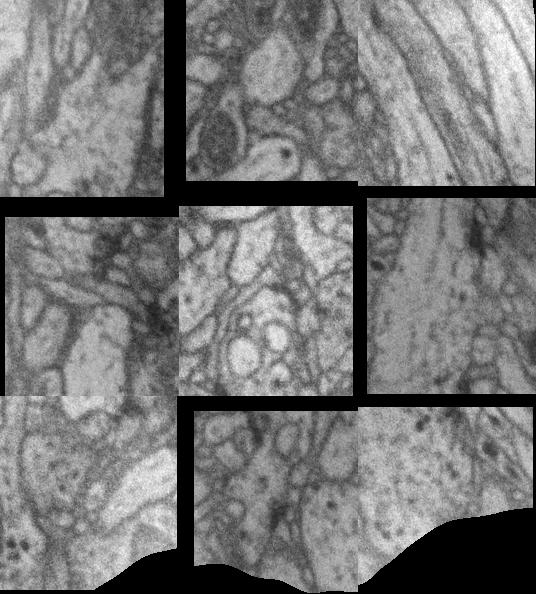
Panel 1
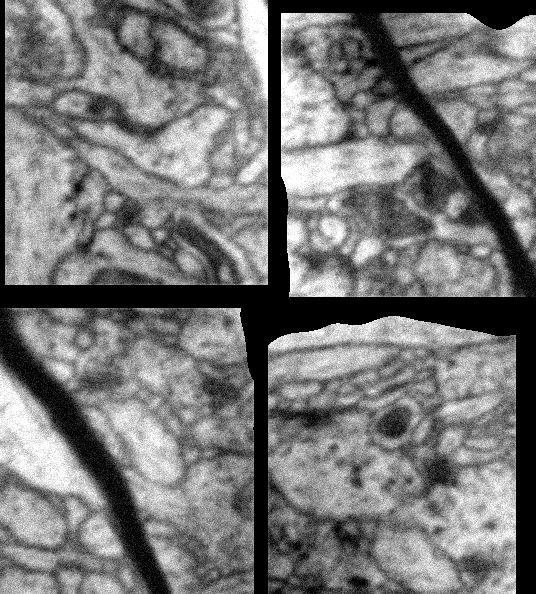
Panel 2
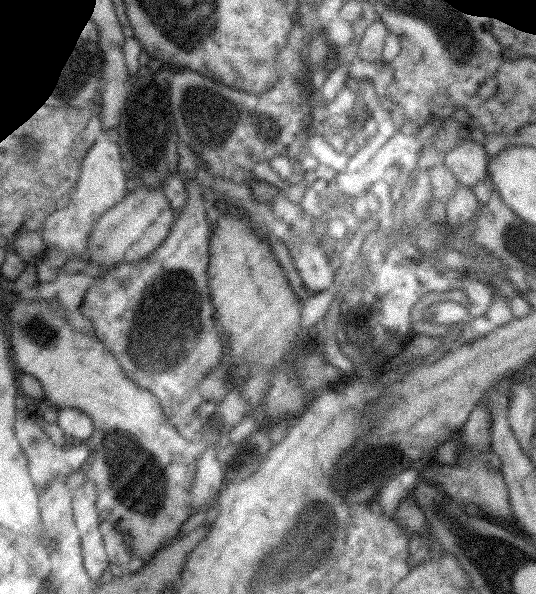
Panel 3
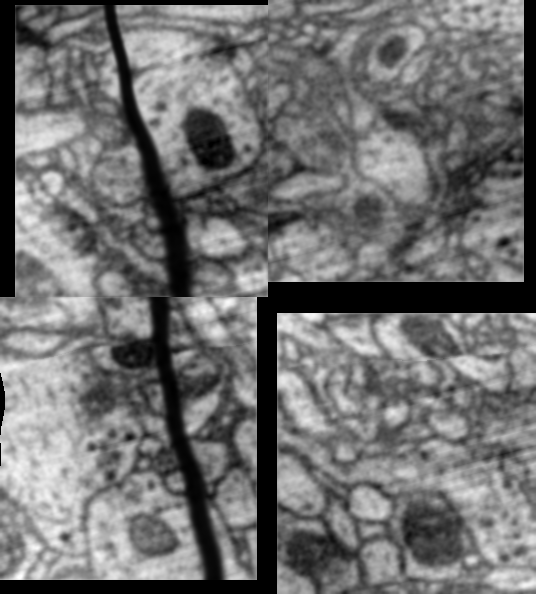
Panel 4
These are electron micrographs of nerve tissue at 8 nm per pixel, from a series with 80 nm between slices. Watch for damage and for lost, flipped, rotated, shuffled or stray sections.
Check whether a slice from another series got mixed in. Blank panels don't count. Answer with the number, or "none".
3

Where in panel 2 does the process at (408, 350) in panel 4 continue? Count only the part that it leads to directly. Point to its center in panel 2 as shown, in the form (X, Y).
(156, 450)

